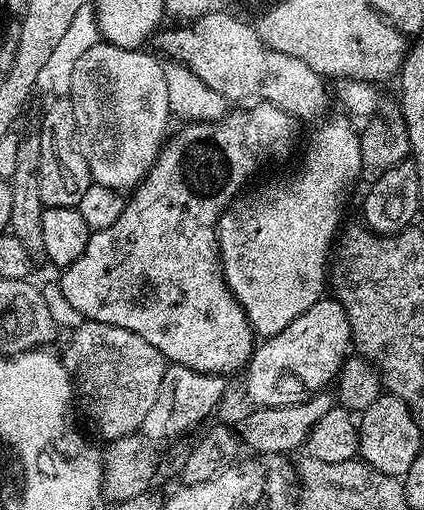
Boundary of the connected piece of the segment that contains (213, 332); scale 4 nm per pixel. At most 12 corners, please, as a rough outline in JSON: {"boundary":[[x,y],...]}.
{"boundary":[[270,102],[162,145],[61,294],[230,376],[255,335],[217,221],[296,148]]}

